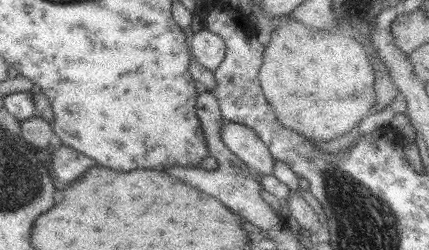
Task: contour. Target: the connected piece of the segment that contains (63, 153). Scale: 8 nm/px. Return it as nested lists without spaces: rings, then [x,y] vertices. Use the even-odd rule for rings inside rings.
[[[61,145],[52,153],[52,170],[54,170],[54,176],[68,184],[68,182],[74,182],[78,180],[88,168],[96,166],[96,162],[88,156],[84,156],[80,152],[74,150],[70,146]]]

